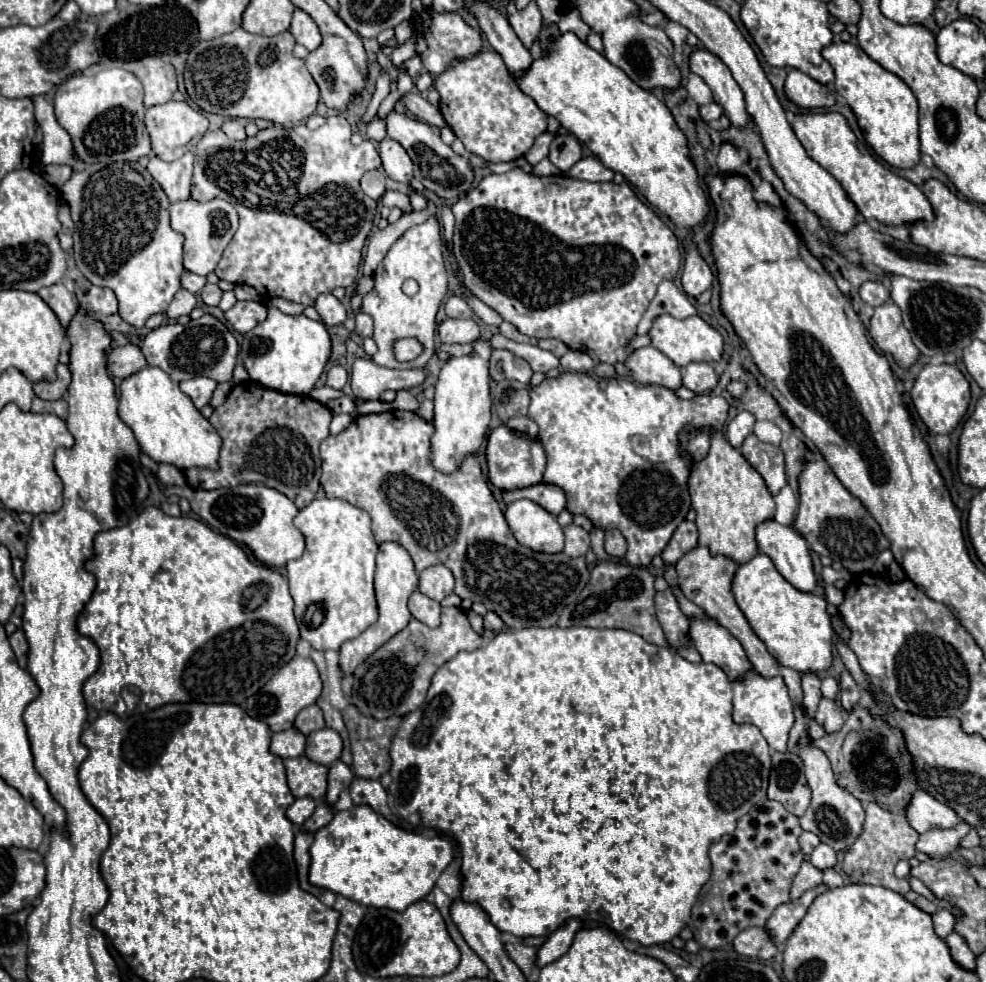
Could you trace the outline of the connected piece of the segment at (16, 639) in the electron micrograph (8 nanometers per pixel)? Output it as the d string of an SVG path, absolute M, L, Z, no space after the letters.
M16 629L12 635L10 635L10 645L16 653L16 659L18 659L18 665L22 669L26 669L26 661L28 661L28 641L26 641L26 635L22 629Z

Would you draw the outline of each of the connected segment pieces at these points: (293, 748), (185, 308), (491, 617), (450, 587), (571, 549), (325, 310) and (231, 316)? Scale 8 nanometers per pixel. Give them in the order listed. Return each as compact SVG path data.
M296 727L272 735L270 751L282 759L300 757L300 755L304 755L304 749L306 749L306 735L296 731Z
M180 289L174 295L174 299L172 299L172 303L170 303L170 307L168 307L166 313L168 313L168 317L176 319L180 315L188 315L194 307L196 307L196 297L192 293L188 293L186 289Z
M488 611L488 613L484 615L484 629L490 629L490 631L498 633L498 631L504 631L504 629L506 629L506 623L504 623L496 613Z
M444 565L426 567L420 573L418 591L428 595L430 599L442 601L446 595L450 595L454 591L454 575L452 575L452 571L448 571Z
M570 523L570 525L564 527L564 537L566 537L564 553L568 557L580 557L590 547L590 535L588 535L588 531L584 531L582 527L578 527L574 523Z
M322 293L318 295L316 303L314 303L314 309L318 311L320 319L326 323L326 325L340 325L344 323L346 319L346 309L344 305L332 295L332 293Z
M236 301L236 305L226 311L226 319L238 333L248 333L266 319L266 311L266 305L260 301Z

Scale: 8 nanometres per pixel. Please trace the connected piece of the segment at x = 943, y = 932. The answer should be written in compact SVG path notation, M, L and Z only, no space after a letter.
M938 909L936 915L932 915L932 921L934 921L934 929L940 937L946 937L954 929L954 917L946 909Z

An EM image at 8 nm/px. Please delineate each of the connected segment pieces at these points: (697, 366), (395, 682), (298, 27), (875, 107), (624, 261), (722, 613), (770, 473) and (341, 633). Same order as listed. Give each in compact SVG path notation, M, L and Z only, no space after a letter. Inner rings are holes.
M690 363L684 369L682 375L682 385L694 391L696 395L700 393L710 393L718 383L718 375L708 363Z
M460 607L442 609L442 623L436 629L430 629L418 619L412 619L406 629L396 633L388 643L378 647L364 663L356 667L350 703L362 715L374 719L404 717L420 707L420 703L424 703L430 679L442 663L460 651L474 651L480 645L482 637L470 627L470 621ZM426 665L432 665L434 669Z
M296 9L292 15L292 23L290 23L290 33L294 35L296 43L304 45L308 51L314 51L322 37L318 31L318 25L312 21L312 17L308 13L304 13L302 9Z
M832 43L822 49L822 57L832 65L836 93L852 107L868 145L892 167L914 167L920 161L920 141L918 103L910 87L872 61L856 43Z
M512 169L502 175L488 175L484 177L470 193L466 193L458 203L452 205L454 217L456 217L456 229L454 229L454 255L458 259L460 271L464 275L466 287L488 307L492 307L496 313L504 317L504 321L510 321L514 327L520 329L520 333L536 339L544 337L556 337L564 341L570 349L588 353L594 361L604 361L614 365L616 361L624 361L632 351L624 349L624 345L636 335L636 325L642 319L644 311L648 309L648 303L656 295L656 287L662 279L674 279L680 269L680 245L672 229L646 205L642 203L632 187L624 181L616 185L610 183L588 183L580 179L570 179L564 175L552 175L552 177L536 177L532 173L524 173L522 169Z
M694 547L692 551L688 551L688 555L684 555L678 563L676 563L676 573L678 573L678 585L682 589L682 593L686 595L686 599L690 599L692 603L696 603L698 607L702 607L706 611L708 617L716 619L722 627L726 627L730 633L734 633L734 637L742 643L754 671L758 675L764 675L766 679L770 677L776 677L780 675L788 687L788 693L790 693L790 699L794 705L802 705L800 699L804 697L802 691L800 691L800 673L796 669L790 669L790 667L784 667L780 665L766 649L766 645L756 637L756 633L752 631L750 623L746 621L744 613L740 611L740 607L736 605L734 601L734 595L730 593L730 583L732 583L732 575L736 571L736 563L730 559L730 557L724 557L724 555L712 555L708 547Z
M748 435L740 451L746 457L746 461L764 477L772 495L776 495L786 485L784 455L778 447L758 441L756 435Z
M326 497L314 499L308 507L300 509L300 513L294 519L294 525L306 537L304 555L300 559L288 561L286 565L300 635L318 651L338 651L344 641L358 637L366 627L370 627L378 619L378 605L374 595L374 557L378 553L378 545L370 531L370 515L344 499Z

